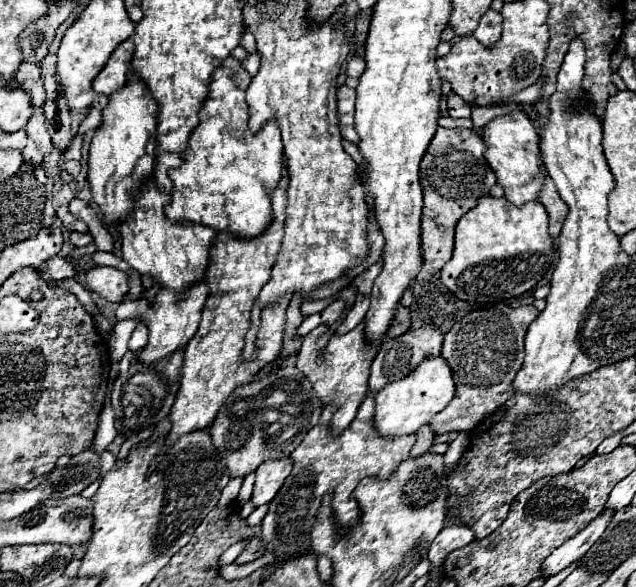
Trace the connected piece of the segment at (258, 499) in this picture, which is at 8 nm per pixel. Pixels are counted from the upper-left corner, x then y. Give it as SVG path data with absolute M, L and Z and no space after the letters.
M288 459L264 461L256 469L256 483L254 483L250 503L254 507L262 507L268 501L272 501L274 495L278 493L278 489L282 487L284 479L290 475L290 471L292 471L292 461L288 461Z

